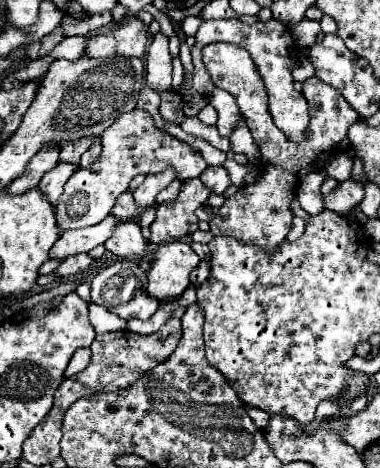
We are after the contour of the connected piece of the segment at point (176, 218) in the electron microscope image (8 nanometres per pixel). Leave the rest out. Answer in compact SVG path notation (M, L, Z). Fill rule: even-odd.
M199 178L183 182L177 200L159 204L155 222L151 224L149 242L159 246L161 242L181 240L181 238L191 236L197 230L195 228L197 226L195 210L201 204L205 204L209 194L211 194L211 190Z

